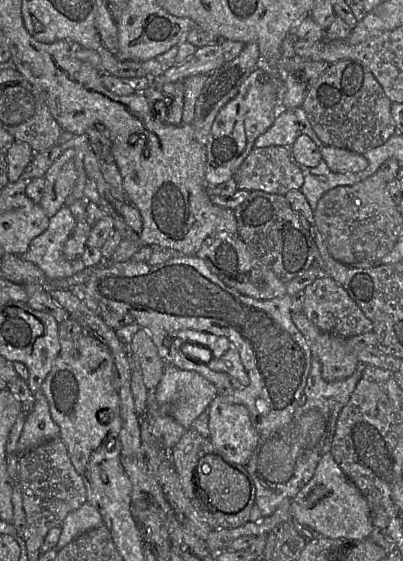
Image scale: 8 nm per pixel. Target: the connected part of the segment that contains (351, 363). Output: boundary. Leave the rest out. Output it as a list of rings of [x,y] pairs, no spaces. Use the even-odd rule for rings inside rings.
[[[292,312],[291,319],[304,336],[313,358],[321,363],[321,375],[327,382],[345,379],[359,367],[358,353],[366,346],[377,346],[377,336],[371,331],[351,337],[341,337],[320,330],[303,312]]]

